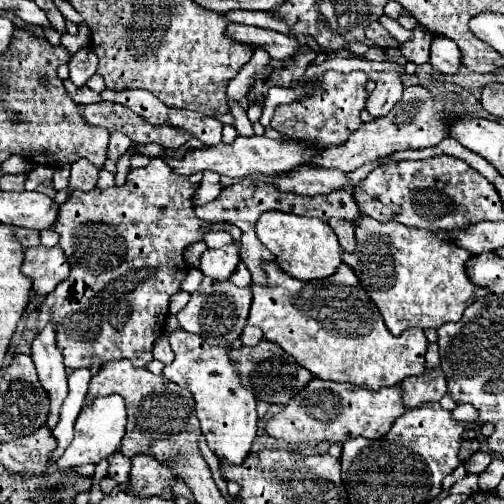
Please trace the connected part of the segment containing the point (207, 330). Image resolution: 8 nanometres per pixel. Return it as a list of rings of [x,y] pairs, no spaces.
[[[204,279],[196,293],[192,293],[192,299],[188,305],[176,315],[178,323],[184,331],[198,333],[212,345],[228,345],[236,341],[246,325],[248,311],[252,303],[252,291],[240,289],[232,281],[216,281],[216,279]]]

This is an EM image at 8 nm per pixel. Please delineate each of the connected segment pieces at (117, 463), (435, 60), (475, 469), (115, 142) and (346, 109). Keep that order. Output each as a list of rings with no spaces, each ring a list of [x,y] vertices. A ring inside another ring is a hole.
[[[114,453],[108,457],[110,459],[110,469],[108,469],[108,477],[112,477],[118,483],[124,483],[130,475],[132,469],[132,461],[128,457],[124,457],[122,453]]]
[[[436,37],[432,41],[430,49],[430,63],[440,71],[440,73],[458,73],[462,65],[462,55],[456,43],[448,37]]]
[[[476,451],[472,453],[472,457],[464,463],[464,467],[470,471],[470,473],[482,473],[492,461],[492,453],[490,451]]]
[[[114,131],[110,135],[110,145],[108,145],[108,159],[116,161],[122,153],[126,153],[126,149],[132,145],[132,139],[122,133],[122,131]]]
[[[326,71],[318,79],[318,83],[312,85],[310,93],[302,95],[298,101],[280,105],[272,117],[270,127],[284,133],[284,137],[288,139],[292,137],[304,139],[306,143],[320,143],[320,147],[346,143],[348,135],[362,125],[360,111],[364,109],[368,97],[366,83],[368,75],[364,71],[352,71],[352,73]]]

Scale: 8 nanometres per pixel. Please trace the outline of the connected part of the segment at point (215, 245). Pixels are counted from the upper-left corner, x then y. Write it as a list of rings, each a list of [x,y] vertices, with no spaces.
[[[210,231],[208,235],[204,235],[204,243],[210,247],[210,249],[220,249],[228,243],[232,243],[232,235],[228,231]]]

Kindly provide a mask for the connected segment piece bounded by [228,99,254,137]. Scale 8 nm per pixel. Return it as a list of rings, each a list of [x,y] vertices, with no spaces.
[[[228,99],[228,111],[230,111],[232,117],[234,117],[234,129],[238,131],[238,135],[242,135],[242,137],[252,137],[252,135],[254,135],[252,123],[250,123],[250,119],[246,117],[246,111],[240,107],[240,103],[234,101],[234,99]]]

